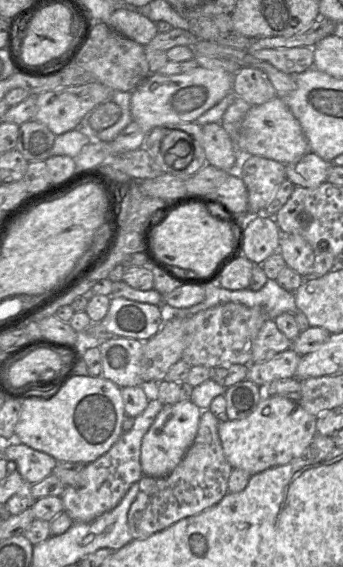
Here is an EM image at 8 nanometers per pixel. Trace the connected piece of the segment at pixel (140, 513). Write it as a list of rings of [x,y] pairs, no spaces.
[[[203,410],[195,440],[178,466],[163,477],[142,476],[138,482],[139,492],[127,515],[132,540],[147,538],[198,514],[220,502],[228,493],[228,480],[233,467],[223,452],[219,423],[218,417],[210,410]]]

